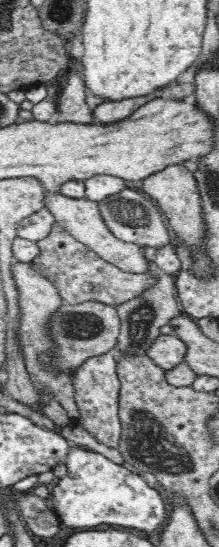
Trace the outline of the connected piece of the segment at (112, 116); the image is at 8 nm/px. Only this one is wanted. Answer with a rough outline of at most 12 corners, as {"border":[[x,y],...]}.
{"border":[[166,87],[142,97],[106,101],[92,112],[97,122],[129,117],[147,102],[161,98]]}

